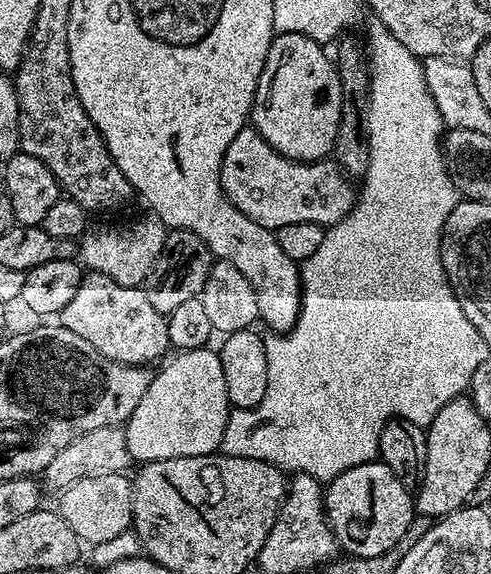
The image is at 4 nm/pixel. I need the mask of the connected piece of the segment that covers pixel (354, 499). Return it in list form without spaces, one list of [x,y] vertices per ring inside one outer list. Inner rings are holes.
[[[373,460],[370,462],[363,462],[358,464],[354,468],[346,468],[346,472],[342,472],[336,478],[331,479],[327,483],[324,491],[324,514],[328,517],[328,523],[330,528],[336,536],[339,549],[343,551],[345,555],[354,558],[369,558],[370,556],[382,556],[386,552],[390,552],[390,548],[394,548],[394,544],[398,544],[398,540],[402,540],[402,536],[406,532],[406,528],[410,528],[410,524],[414,520],[414,498],[410,493],[409,487],[402,484],[402,480],[398,480],[398,476],[394,476],[394,472],[390,472],[390,468],[379,460]]]

